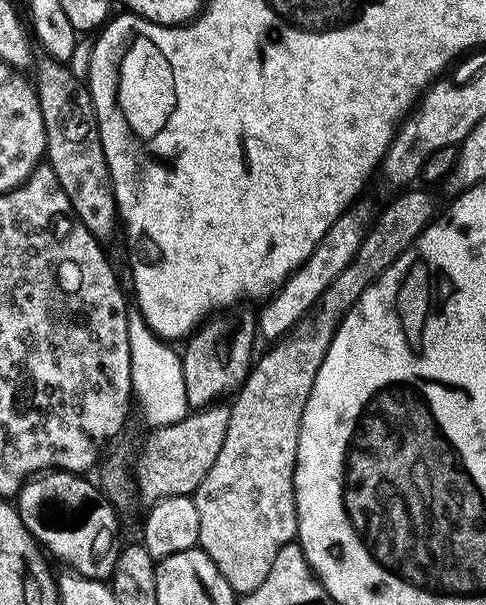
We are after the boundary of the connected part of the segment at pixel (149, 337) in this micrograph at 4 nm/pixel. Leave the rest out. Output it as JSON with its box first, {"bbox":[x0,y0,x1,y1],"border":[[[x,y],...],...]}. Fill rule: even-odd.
{"bbox":[128,312,190,427],"border":[[[139,312],[128,315],[130,332],[130,368],[132,369],[132,393],[149,427],[169,426],[182,420],[190,412],[186,400],[186,380],[182,380],[181,355],[171,350],[169,343],[159,338],[146,324]]]}

